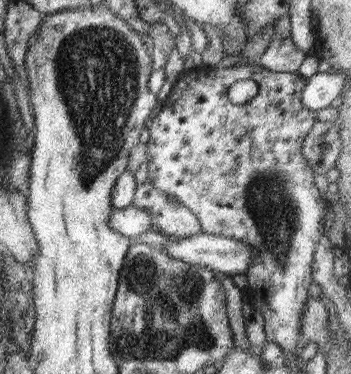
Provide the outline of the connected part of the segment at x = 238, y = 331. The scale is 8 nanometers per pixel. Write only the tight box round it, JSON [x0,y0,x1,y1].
[220,276,251,348]

